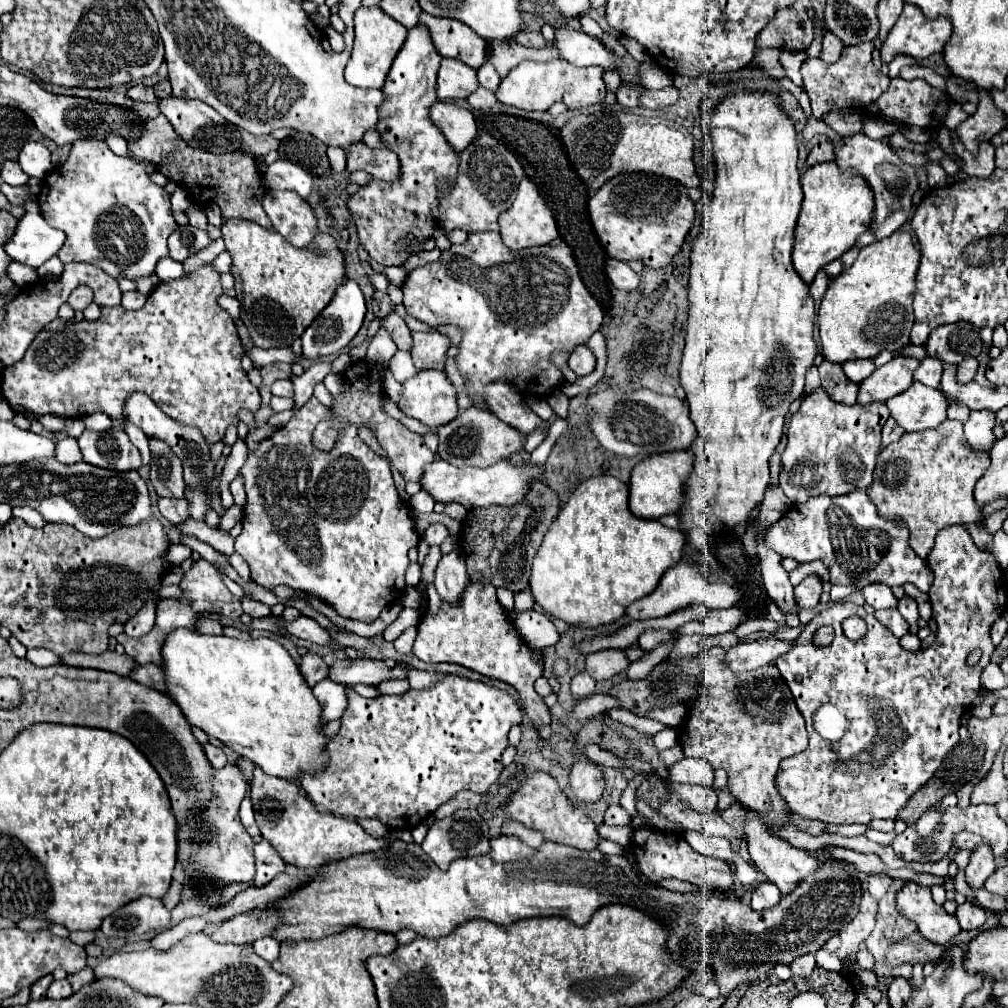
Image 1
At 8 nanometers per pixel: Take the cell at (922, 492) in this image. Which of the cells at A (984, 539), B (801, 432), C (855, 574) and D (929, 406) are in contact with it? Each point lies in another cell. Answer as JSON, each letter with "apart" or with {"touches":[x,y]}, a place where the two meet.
{"A":{"touches":[972,523]},"B":{"touches":[874,468]},"C":{"touches":[898,518]},"D":{"touches":[927,429]}}

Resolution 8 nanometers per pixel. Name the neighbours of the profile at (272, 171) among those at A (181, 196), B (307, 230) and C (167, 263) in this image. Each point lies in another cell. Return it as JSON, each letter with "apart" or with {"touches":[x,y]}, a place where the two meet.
{"A":"apart","B":{"touches":[288,190]},"C":"apart"}

